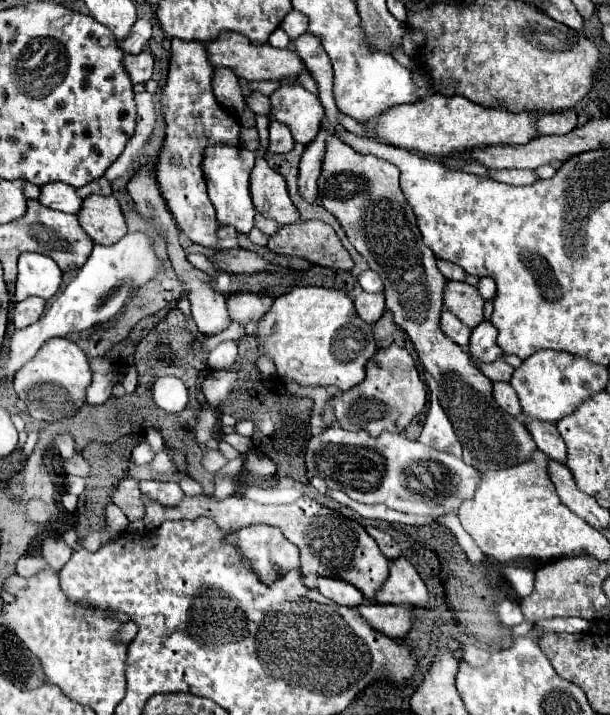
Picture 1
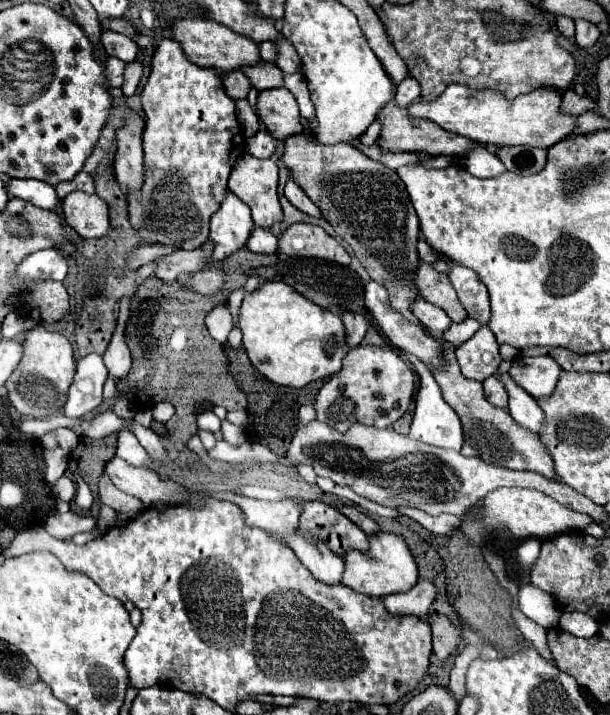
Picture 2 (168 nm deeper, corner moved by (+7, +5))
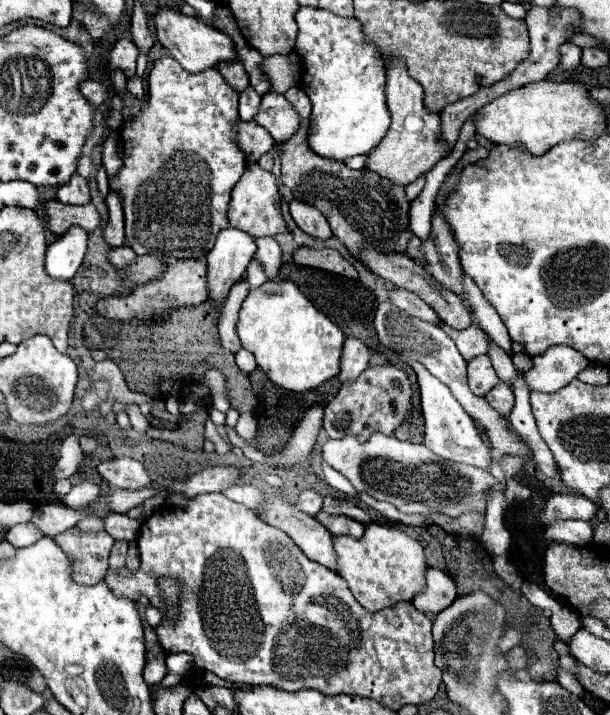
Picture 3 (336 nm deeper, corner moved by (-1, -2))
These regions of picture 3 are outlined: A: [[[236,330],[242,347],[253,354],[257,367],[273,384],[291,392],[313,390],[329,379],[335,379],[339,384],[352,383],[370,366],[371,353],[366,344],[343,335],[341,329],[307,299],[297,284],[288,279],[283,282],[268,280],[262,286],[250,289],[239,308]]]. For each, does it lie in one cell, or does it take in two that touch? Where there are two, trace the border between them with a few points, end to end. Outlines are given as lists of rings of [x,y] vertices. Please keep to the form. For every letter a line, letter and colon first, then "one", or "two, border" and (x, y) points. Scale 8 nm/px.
A: two, border (346, 337), (342, 343), (339, 370), (335, 378)

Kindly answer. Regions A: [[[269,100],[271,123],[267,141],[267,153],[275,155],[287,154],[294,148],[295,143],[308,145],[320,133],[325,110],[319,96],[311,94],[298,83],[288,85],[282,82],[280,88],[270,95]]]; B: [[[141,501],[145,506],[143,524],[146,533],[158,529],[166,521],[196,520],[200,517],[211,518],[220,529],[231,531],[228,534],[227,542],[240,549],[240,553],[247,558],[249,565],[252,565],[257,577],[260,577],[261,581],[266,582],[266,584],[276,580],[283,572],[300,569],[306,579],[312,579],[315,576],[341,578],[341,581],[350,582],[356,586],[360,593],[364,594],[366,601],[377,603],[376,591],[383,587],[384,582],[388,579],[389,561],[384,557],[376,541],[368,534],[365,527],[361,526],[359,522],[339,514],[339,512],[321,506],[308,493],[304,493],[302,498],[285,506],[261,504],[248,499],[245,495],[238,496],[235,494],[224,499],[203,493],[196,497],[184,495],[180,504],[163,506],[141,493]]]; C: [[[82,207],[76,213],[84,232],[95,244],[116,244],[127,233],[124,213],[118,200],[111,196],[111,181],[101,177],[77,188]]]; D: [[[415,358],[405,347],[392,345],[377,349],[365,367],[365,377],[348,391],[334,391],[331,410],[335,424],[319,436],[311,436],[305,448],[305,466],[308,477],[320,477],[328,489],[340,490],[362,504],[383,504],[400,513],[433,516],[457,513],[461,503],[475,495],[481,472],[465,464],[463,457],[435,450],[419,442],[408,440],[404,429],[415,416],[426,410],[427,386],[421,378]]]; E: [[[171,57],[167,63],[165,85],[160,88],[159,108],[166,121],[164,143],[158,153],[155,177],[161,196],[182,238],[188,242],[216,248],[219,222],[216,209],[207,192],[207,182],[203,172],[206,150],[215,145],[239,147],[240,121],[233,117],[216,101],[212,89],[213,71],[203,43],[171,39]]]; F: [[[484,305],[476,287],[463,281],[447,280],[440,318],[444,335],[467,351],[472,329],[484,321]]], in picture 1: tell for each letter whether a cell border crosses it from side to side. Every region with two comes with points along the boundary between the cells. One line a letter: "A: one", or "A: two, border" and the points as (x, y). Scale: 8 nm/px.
A: two, border (271, 121), (275, 120), (283, 123), (295, 142)
B: two, border (231, 531), (257, 523), (275, 525), (298, 549), (299, 568)
C: two, border (110, 196), (90, 194), (82, 199)
D: two, border (335, 424), (351, 431), (365, 428), (373, 436), (376, 436), (382, 430), (403, 433)
E: one
F: two, border (444, 308), (451, 311), (471, 329)

